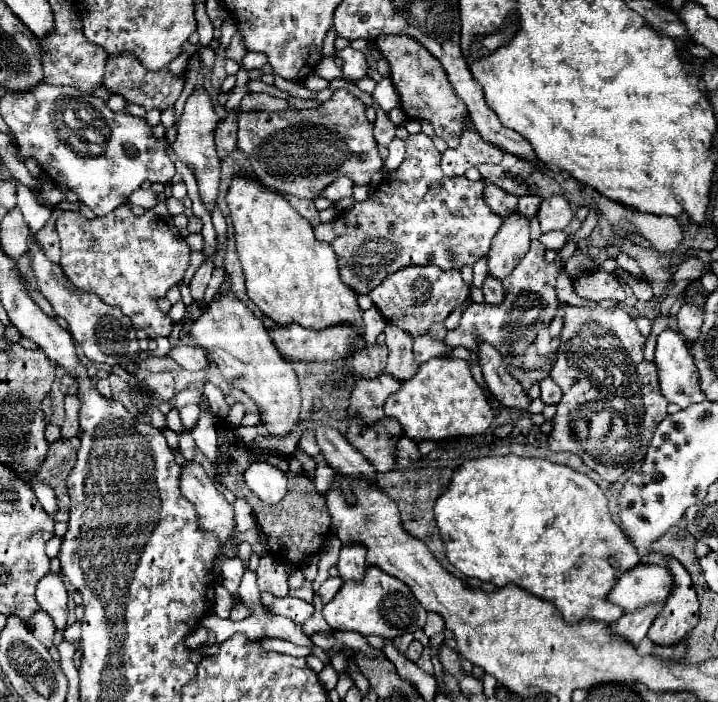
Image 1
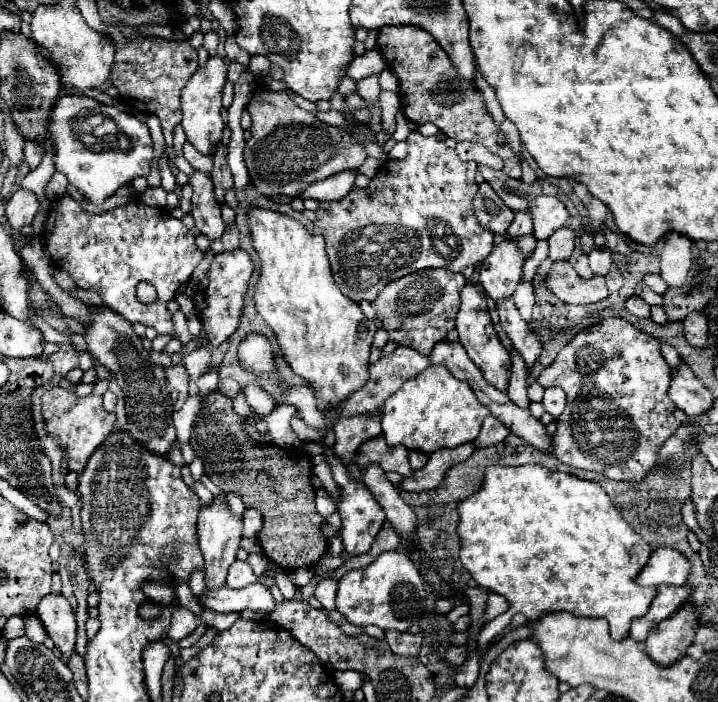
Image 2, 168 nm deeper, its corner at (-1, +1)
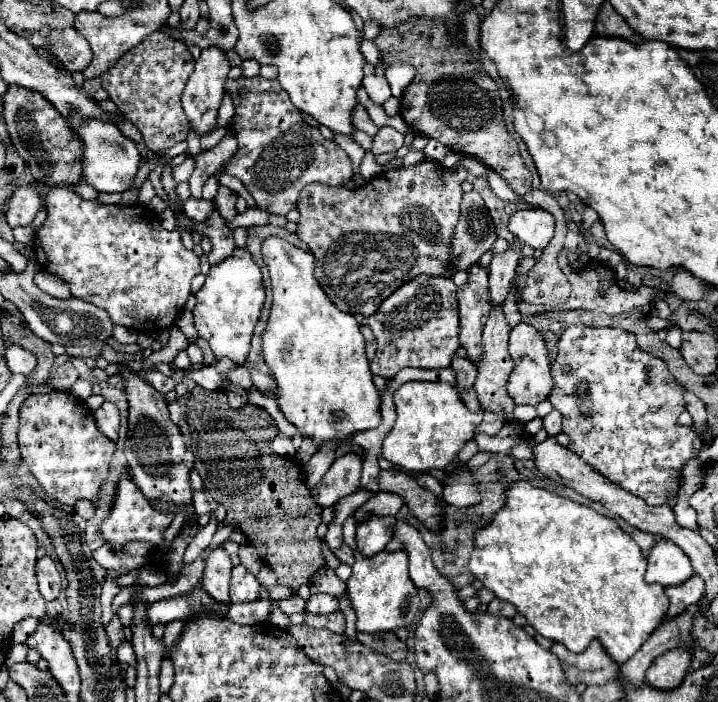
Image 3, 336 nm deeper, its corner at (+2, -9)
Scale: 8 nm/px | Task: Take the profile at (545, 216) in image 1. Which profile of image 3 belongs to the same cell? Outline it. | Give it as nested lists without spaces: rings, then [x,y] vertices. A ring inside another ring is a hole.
[[[518,210],[508,222],[508,230],[534,250],[544,250],[554,236],[554,218],[546,210]]]

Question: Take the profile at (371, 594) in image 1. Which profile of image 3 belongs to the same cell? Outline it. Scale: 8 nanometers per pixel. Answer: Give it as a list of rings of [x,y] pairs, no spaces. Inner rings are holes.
[[[382,550],[376,556],[360,556],[360,552],[354,552],[354,558],[356,562],[350,580],[346,582],[346,594],[358,616],[356,628],[360,632],[376,634],[412,624],[420,608],[420,598],[408,576],[408,554],[404,550]]]

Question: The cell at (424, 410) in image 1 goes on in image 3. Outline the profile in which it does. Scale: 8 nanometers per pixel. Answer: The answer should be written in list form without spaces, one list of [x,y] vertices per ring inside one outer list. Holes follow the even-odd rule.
[[[406,382],[396,390],[394,402],[398,420],[394,430],[384,438],[382,456],[410,472],[448,468],[484,416],[482,410],[470,412],[464,402],[458,400],[456,388],[446,382]]]

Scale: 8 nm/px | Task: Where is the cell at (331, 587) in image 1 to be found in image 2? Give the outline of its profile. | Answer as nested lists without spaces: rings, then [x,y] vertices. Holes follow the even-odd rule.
[[[321,580],[315,588],[315,598],[327,610],[335,610],[335,594],[337,594],[337,582],[335,580]]]

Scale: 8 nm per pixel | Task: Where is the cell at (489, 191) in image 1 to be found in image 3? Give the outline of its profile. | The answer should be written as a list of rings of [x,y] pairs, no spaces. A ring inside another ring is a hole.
[[[476,190],[466,192],[462,198],[460,220],[452,234],[452,272],[468,270],[494,242],[494,222],[482,196]]]

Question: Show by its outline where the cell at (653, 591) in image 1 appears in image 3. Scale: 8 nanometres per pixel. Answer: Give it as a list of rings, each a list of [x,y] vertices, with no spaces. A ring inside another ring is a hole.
[[[658,540],[648,556],[646,582],[676,586],[694,574],[688,556],[672,540]]]

